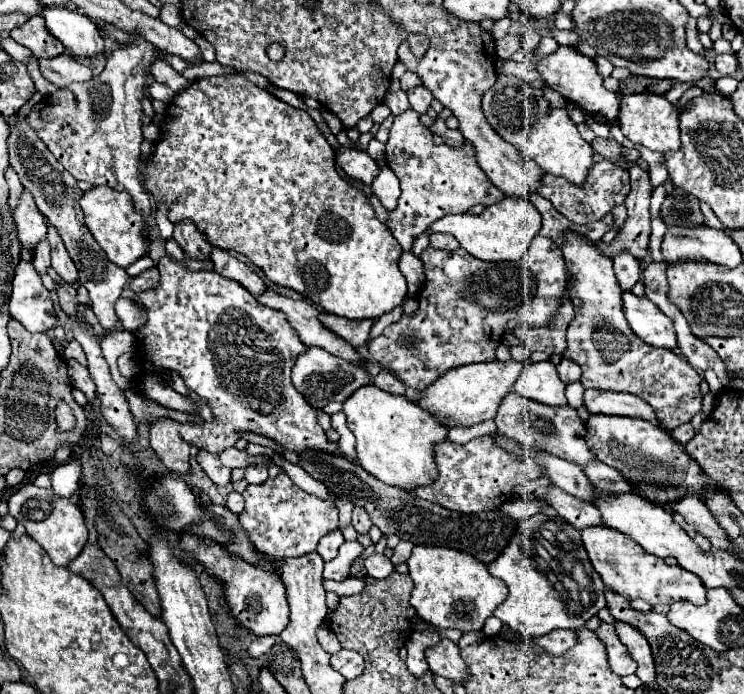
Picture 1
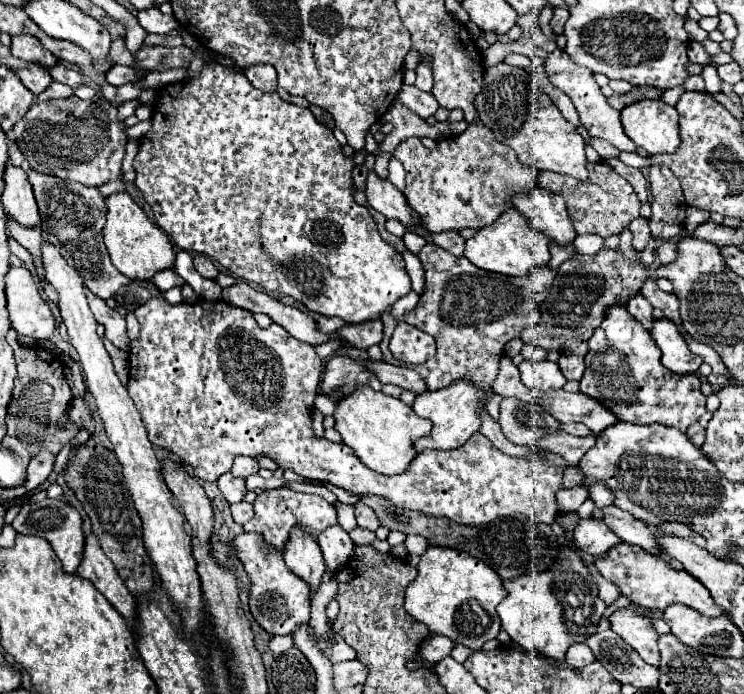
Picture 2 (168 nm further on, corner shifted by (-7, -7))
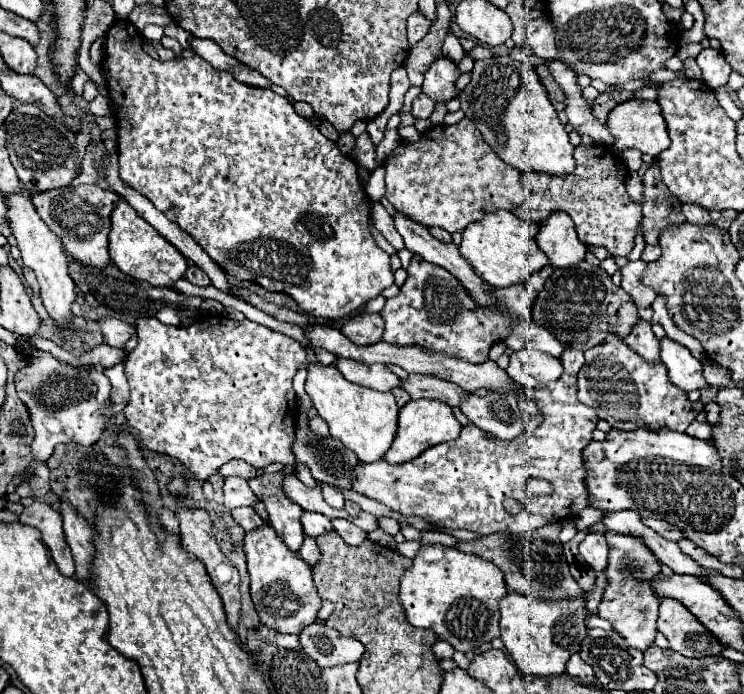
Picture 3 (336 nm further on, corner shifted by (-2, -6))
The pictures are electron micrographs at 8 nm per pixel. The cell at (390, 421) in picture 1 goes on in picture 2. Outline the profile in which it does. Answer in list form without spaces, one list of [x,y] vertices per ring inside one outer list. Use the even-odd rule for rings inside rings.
[[[360,386],[354,394],[342,400],[336,408],[336,430],[342,436],[342,442],[348,444],[356,456],[370,470],[386,476],[402,474],[418,452],[414,450],[414,440],[428,436],[432,430],[432,422],[426,418],[418,418],[412,406],[402,404],[398,398],[386,396],[382,392],[374,392],[370,386]]]

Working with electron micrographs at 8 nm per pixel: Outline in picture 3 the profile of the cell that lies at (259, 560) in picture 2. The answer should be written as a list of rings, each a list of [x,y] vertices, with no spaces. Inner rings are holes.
[[[263,523],[245,535],[247,569],[251,577],[251,597],[261,621],[279,633],[301,633],[307,625],[317,621],[321,597],[317,595],[311,567],[297,551],[289,551],[283,539]]]

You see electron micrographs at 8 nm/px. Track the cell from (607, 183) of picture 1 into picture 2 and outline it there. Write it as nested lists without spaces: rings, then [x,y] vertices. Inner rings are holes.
[[[590,164],[588,170],[590,176],[586,182],[566,178],[554,172],[540,172],[540,186],[560,194],[566,200],[566,208],[576,234],[598,234],[602,238],[620,234],[622,228],[626,228],[636,216],[640,216],[642,202],[638,200],[634,188],[624,178],[620,178],[608,164]]]

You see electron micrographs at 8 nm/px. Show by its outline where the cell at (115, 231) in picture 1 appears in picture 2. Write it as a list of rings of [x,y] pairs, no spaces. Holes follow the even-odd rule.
[[[116,192],[106,198],[106,224],[102,232],[112,264],[132,280],[150,280],[158,270],[174,266],[176,252],[170,238],[154,222],[150,222],[146,212],[128,192]]]

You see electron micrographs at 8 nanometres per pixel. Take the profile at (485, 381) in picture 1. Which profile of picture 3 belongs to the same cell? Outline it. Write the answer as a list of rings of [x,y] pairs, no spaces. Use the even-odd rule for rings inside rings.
[[[415,399],[409,401],[405,407],[399,409],[399,417],[397,417],[397,435],[389,447],[389,451],[385,453],[385,461],[393,463],[393,465],[401,465],[405,461],[415,459],[417,455],[421,455],[425,449],[445,443],[445,441],[453,441],[459,437],[461,431],[461,423],[453,417],[453,411],[449,405],[437,401],[437,399]]]

